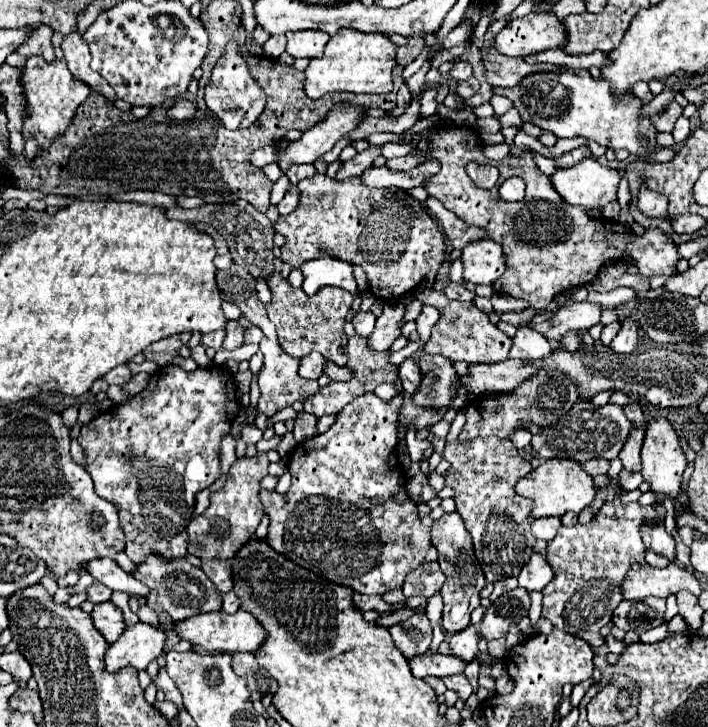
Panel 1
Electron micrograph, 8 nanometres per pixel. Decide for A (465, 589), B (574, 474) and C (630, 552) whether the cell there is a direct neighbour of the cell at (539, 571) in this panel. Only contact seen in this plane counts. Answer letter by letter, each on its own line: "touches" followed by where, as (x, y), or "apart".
A: apart
B: apart
C: touches (551, 569)

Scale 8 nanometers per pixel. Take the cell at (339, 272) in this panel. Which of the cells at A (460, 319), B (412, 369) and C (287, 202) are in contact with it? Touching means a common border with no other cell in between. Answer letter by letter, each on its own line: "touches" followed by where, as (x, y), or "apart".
A: apart
B: apart
C: apart

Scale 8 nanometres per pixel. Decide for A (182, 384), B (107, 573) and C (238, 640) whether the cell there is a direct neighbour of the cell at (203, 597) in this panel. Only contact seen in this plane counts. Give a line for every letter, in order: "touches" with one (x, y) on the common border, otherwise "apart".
A: touches (161, 555)
B: touches (143, 583)
C: touches (197, 614)

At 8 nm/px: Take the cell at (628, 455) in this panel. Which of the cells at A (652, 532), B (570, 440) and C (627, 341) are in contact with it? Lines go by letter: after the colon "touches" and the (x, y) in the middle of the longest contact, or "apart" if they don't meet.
A: apart
B: touches (624, 441)
C: apart

